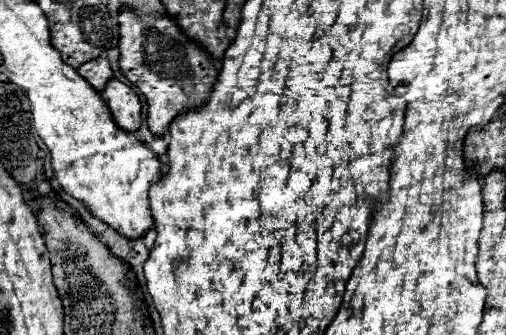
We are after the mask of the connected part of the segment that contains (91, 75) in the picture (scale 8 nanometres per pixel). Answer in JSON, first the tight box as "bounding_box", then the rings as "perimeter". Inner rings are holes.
{"bounding_box":[78,56,112,92],"perimeter":[[[102,56],[94,58],[94,60],[88,60],[84,62],[80,68],[78,68],[78,74],[82,74],[90,86],[94,86],[98,92],[104,88],[106,80],[112,78],[112,68],[110,68],[110,62]]]}

